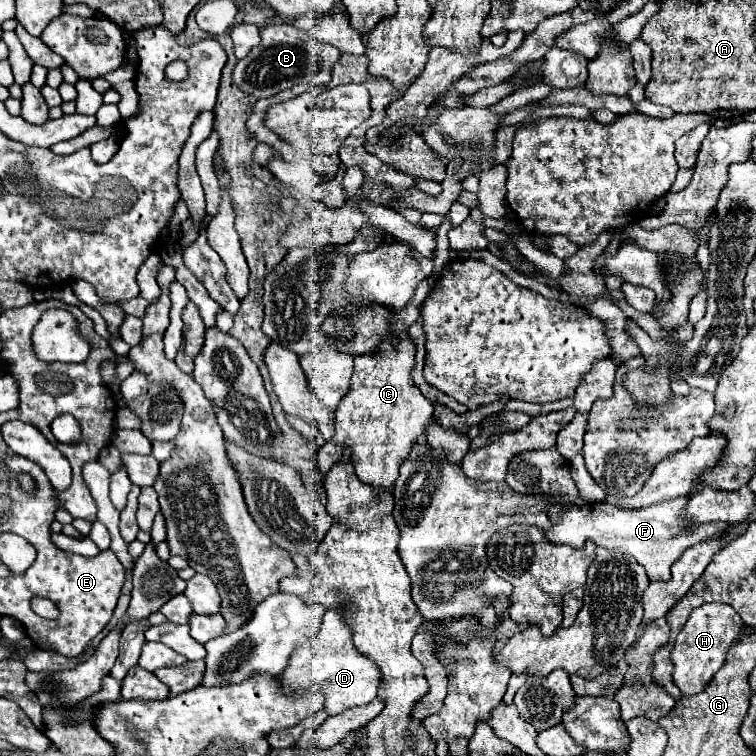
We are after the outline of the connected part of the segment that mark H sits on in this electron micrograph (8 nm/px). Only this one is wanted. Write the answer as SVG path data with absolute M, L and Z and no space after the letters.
M702 604L700 608L692 610L688 622L684 624L682 632L676 638L674 650L672 650L672 660L674 660L674 682L682 690L684 696L692 696L702 692L714 676L714 672L720 670L720 666L726 660L728 648L734 644L738 638L738 630L742 628L742 620L734 608L726 604Z

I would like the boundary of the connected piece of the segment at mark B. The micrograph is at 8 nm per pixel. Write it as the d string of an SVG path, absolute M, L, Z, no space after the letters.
M292 24L266 26L260 36L262 42L246 58L238 60L232 72L234 84L254 98L270 98L302 82L312 86L324 86L332 80L332 68L342 56L338 48L310 38L306 32L296 30Z

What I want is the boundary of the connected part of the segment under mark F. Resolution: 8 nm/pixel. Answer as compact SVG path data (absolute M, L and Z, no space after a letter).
M680 496L642 510L618 508L606 502L592 504L592 510L588 506L578 508L578 506L548 504L546 512L552 520L552 526L544 532L554 544L568 544L572 548L584 548L586 542L594 542L596 546L604 548L620 548L628 556L634 556L646 568L650 580L670 580L670 568L684 554L684 550L704 540L722 538L732 528L732 524L724 522L694 524L692 520L684 518L682 510L686 508L686 500L688 496Z

